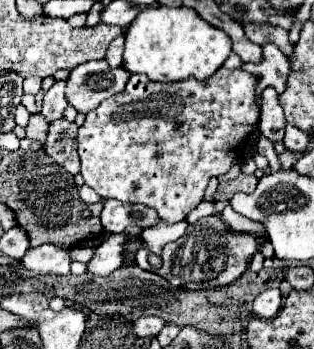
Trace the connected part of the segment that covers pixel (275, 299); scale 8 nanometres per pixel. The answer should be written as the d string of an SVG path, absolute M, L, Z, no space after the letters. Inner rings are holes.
M279 288L261 292L255 298L255 302L253 302L253 312L259 318L273 318L273 316L277 316L279 308L281 308L281 292L279 292Z

